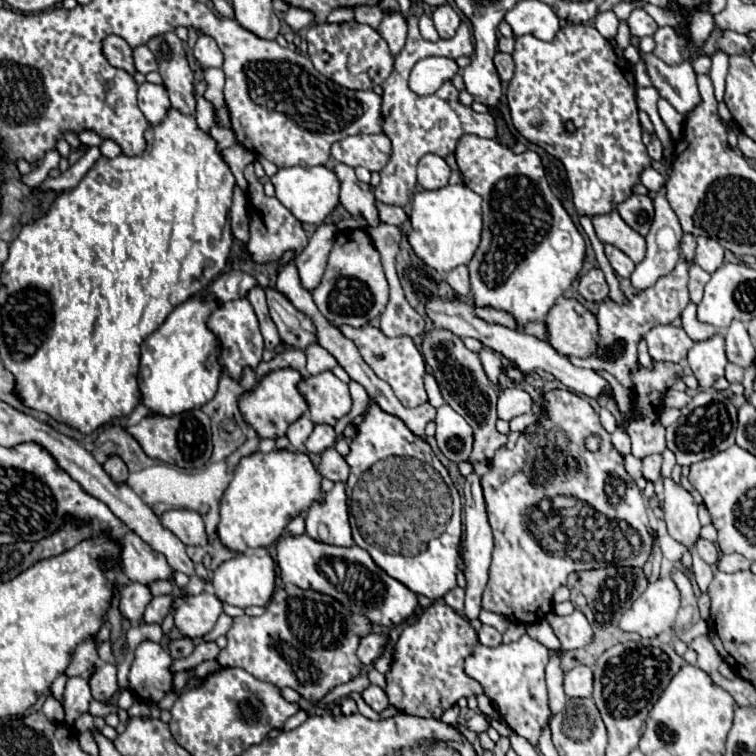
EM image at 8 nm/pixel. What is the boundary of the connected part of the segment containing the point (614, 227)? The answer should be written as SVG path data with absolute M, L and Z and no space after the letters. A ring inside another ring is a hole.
M613 210L603 216L593 216L593 226L597 232L597 238L605 244L613 244L621 248L635 264L639 264L645 258L645 238L631 230L623 218L619 220L619 212Z

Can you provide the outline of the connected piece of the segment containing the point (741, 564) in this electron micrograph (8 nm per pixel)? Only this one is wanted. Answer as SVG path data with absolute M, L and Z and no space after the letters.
M723 554L717 562L717 568L721 572L739 572L739 570L749 570L751 560L743 558L741 554Z

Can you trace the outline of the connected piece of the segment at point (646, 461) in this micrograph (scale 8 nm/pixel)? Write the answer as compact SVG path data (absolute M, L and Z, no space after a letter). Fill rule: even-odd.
M651 454L643 458L643 476L651 482L661 480L661 454Z

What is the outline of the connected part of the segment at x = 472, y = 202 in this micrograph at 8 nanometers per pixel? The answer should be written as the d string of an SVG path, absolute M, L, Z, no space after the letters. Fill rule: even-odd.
M465 184L439 190L421 190L413 196L409 244L413 252L438 272L469 264L481 240L481 198Z

